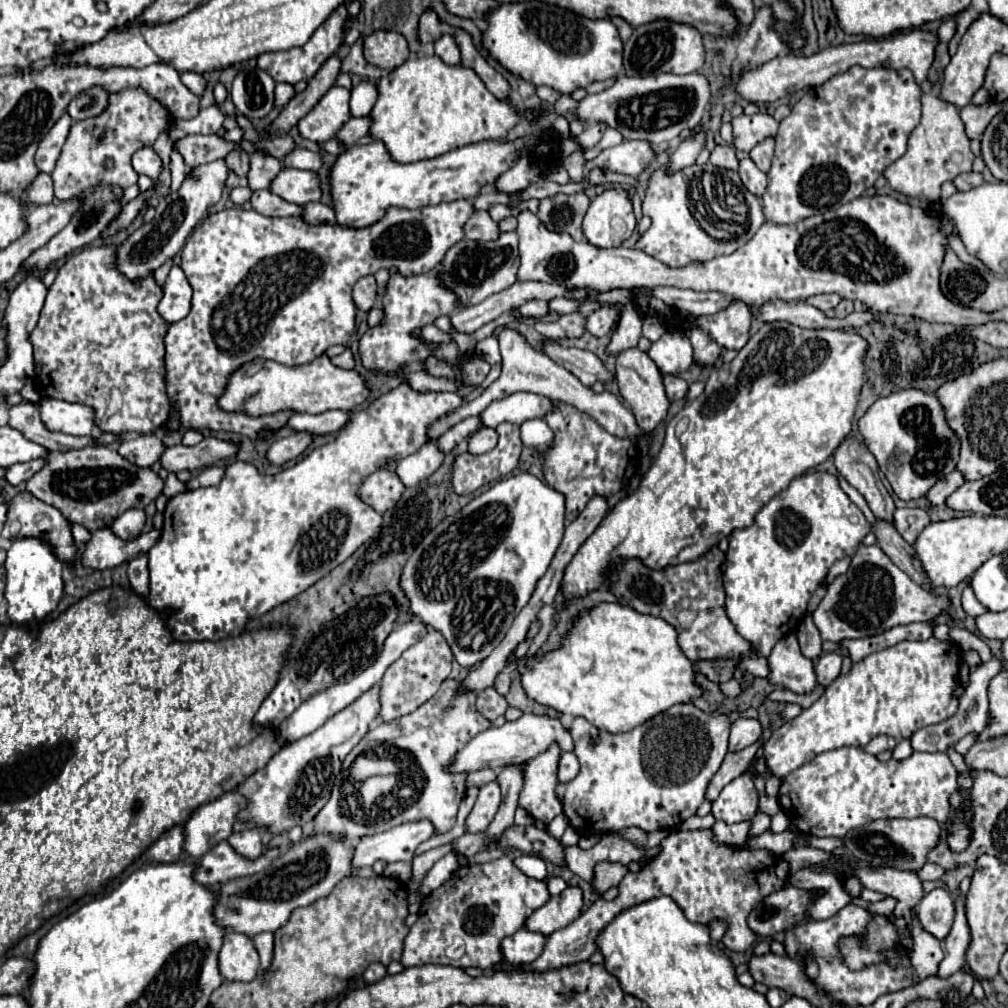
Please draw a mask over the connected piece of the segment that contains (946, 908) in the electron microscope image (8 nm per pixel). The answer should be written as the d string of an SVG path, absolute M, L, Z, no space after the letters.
M935 888L925 894L917 906L917 918L929 934L937 940L945 940L955 920L955 904L951 894L943 888Z

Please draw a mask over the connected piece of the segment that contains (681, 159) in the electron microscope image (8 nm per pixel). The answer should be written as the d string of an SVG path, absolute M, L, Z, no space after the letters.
M697 130L693 140L687 138L677 146L677 150L671 156L671 162L667 164L669 170L683 170L683 168L695 164L695 158L703 146L705 146L705 130Z

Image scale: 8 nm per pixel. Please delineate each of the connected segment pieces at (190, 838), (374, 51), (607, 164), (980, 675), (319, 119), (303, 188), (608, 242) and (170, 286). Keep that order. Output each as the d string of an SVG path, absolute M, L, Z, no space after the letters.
M227 792L221 798L199 806L183 826L185 854L199 858L219 840L231 836L235 814L243 808L243 798L237 792Z
M375 32L365 38L365 58L367 62L383 68L383 70L395 70L401 64L407 62L411 50L403 34L399 32Z
M625 140L613 148L603 150L595 160L591 160L587 164L587 170L599 166L599 168L607 168L607 170L637 178L643 172L643 168L647 166L651 154L653 154L653 150L647 142Z
M991 658L987 664L981 664L975 672L971 672L969 688L965 690L965 694L959 700L959 710L957 710L955 718L947 718L947 722L939 722L935 726L927 726L927 728L917 730L911 736L913 750L915 752L947 752L947 748L957 744L963 736L967 736L971 732L983 732L983 728L987 724L987 710L989 710L985 688L989 686L989 680L993 676L997 676L1001 670L1003 670L1003 662L999 658Z
M331 86L327 94L313 106L313 110L299 120L297 124L299 134L311 142L331 140L335 132L351 118L349 96L351 90L341 86Z
M283 168L271 182L269 190L277 196L281 196L287 202L293 204L307 204L307 202L319 202L321 190L319 180L315 172L307 170L291 170Z
M605 188L591 202L583 220L585 238L599 248L621 246L633 230L635 214L627 190Z
M173 266L167 282L163 286L163 300L159 302L159 314L169 322L179 322L183 320L189 310L191 310L191 298L193 298L193 290L183 274L183 270L179 266Z

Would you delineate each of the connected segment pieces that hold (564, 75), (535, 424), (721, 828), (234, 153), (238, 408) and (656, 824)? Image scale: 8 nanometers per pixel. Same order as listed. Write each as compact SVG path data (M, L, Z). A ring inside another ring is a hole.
M511 2L499 4L487 14L487 30L481 36L483 48L513 76L531 82L533 86L549 86L561 94L571 94L577 88L587 88L597 80L607 80L621 72L623 44L611 20L589 20L559 6L545 2Z
M533 418L533 420L527 420L521 424L521 440L525 446L533 446L533 448L537 448L537 452L543 452L551 444L553 434L551 434L549 426L545 424L545 420Z
M715 822L713 830L713 840L719 844L729 844L729 846L745 846L747 844L747 830L749 822L739 822L739 824L725 824L725 822Z
M231 150L227 156L225 156L225 162L227 166L239 174L239 176L245 176L247 170L249 170L249 154L245 150Z
M321 354L309 364L303 366L283 366L265 358L257 358L253 362L267 362L265 370L259 374L245 378L245 366L235 370L225 386L225 392L219 396L219 408L225 412L241 412L251 418L277 414L285 410L293 412L307 412L307 414L321 414L327 410L353 410L359 406L367 396L369 390L365 388L363 378L355 370L343 370L331 364L327 354Z
M671 706L663 714L647 720L627 734L609 734L597 730L585 718L575 718L569 728L575 742L575 756L579 758L581 770L569 784L559 784L557 794L563 802L565 816L571 826L581 834L601 834L621 830L623 826L639 826L647 832L671 828L697 812L705 800L705 790L713 774L719 770L723 756L727 754L729 740L729 718L705 714L691 706Z

